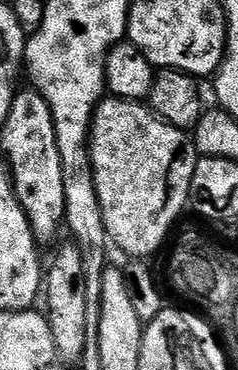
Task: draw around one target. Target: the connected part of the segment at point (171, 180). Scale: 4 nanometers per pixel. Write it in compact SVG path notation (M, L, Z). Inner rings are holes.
M107 98L100 103L94 117L93 127L91 129L91 139L89 141L91 150L91 168L95 172L94 191L96 198L101 206L101 214L105 222L105 230L109 237L110 243L115 244L124 252L127 258L147 258L151 256L163 243L167 240L167 235L171 232L171 227L175 224L175 219L188 207L190 198L190 183L193 182L193 170L197 166L200 157L195 150L194 139L184 129L175 128L171 124L166 124L164 120L160 120L150 107L144 106L142 103L134 100L121 100L118 98Z

